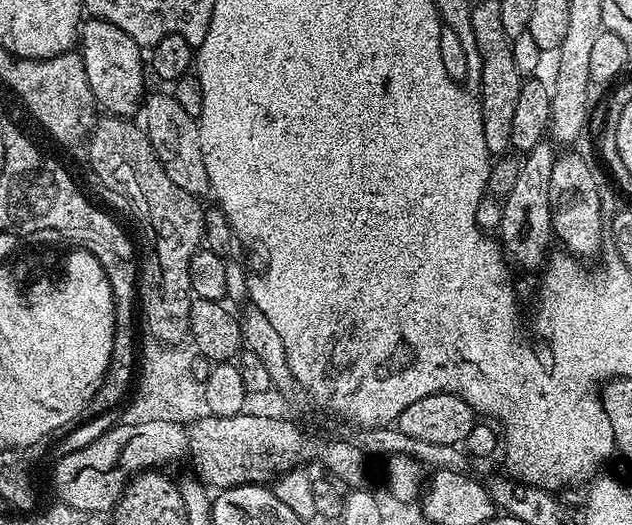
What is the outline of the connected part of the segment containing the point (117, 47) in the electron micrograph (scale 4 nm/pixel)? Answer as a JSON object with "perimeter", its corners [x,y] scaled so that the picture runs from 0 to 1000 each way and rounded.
{"perimeter":[[[141,36],[125,57],[125,99],[138,135],[138,154],[152,175],[157,196],[171,204],[180,223],[209,225],[222,210],[233,177],[233,116],[223,110],[225,88],[217,86],[207,67],[188,59],[182,44]]]}

